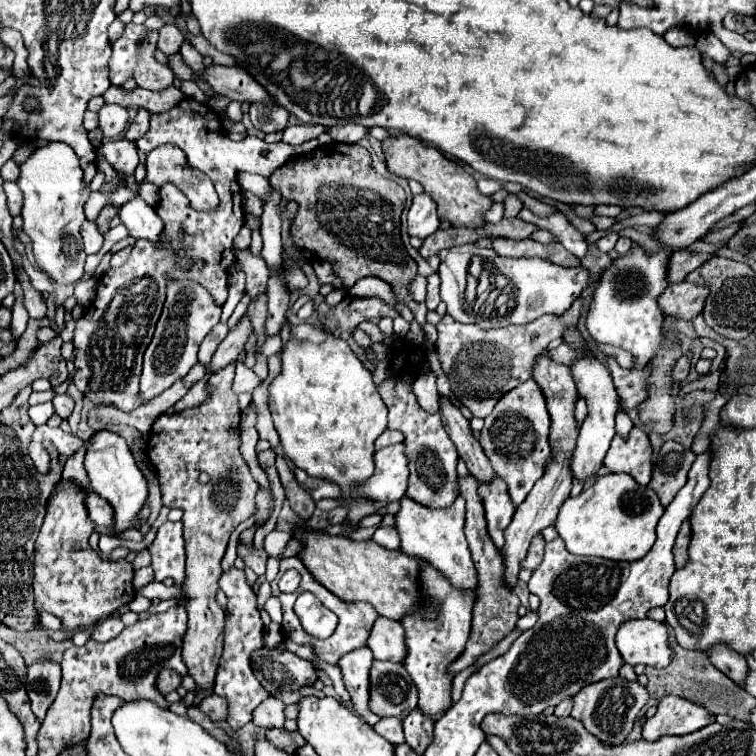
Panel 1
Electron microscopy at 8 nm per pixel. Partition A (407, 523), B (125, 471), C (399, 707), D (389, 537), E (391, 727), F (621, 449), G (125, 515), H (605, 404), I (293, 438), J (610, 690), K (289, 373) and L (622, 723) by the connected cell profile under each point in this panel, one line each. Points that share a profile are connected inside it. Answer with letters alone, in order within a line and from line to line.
A
B G
C
D
E
F
H
I K
J L

